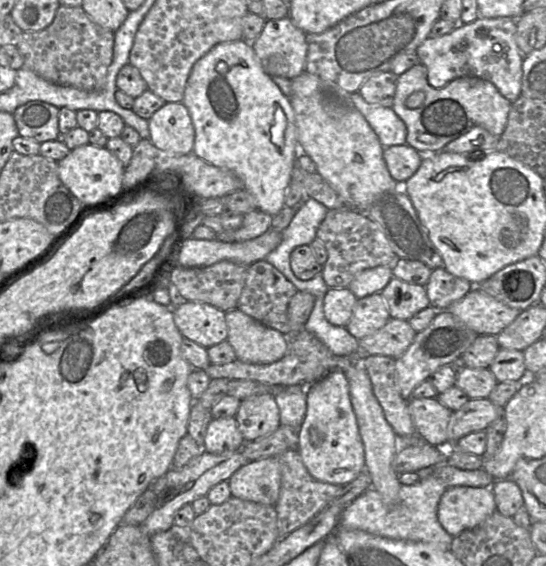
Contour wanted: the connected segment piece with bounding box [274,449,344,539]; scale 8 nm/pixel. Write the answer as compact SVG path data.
M290 449L278 456L281 467L281 488L274 508L277 513L278 538L302 527L324 510L340 492L344 485L331 484L316 480L305 467L297 449Z

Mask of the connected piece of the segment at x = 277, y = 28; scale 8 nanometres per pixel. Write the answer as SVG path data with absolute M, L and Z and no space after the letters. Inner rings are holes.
M289 16L267 20L261 34L251 44L264 71L271 77L281 76L293 79L306 69L307 34L298 28Z

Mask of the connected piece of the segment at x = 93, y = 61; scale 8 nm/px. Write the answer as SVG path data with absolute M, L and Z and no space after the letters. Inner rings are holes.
M60 5L48 27L40 31L23 31L17 46L24 59L23 67L39 77L58 85L101 91L113 59L114 32L90 19L82 6Z

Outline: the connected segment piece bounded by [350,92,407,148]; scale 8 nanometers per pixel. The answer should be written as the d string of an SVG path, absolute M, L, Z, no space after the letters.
M358 92L350 94L350 100L364 116L384 148L406 144L405 123L391 107L370 104Z

